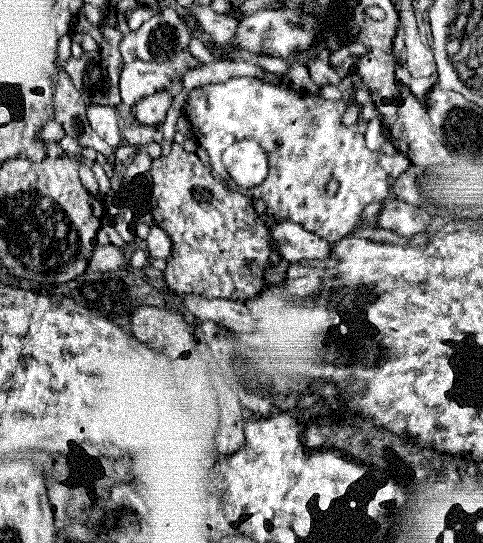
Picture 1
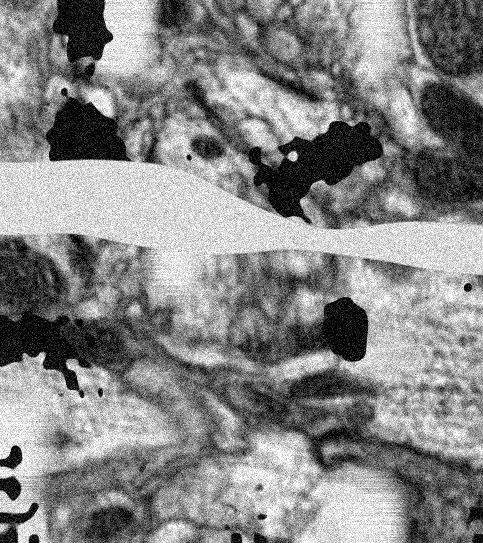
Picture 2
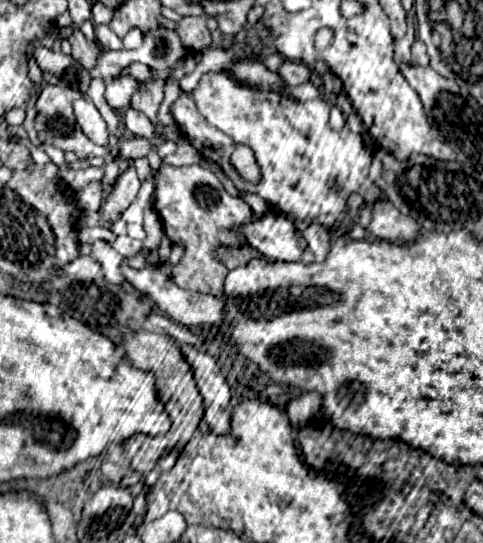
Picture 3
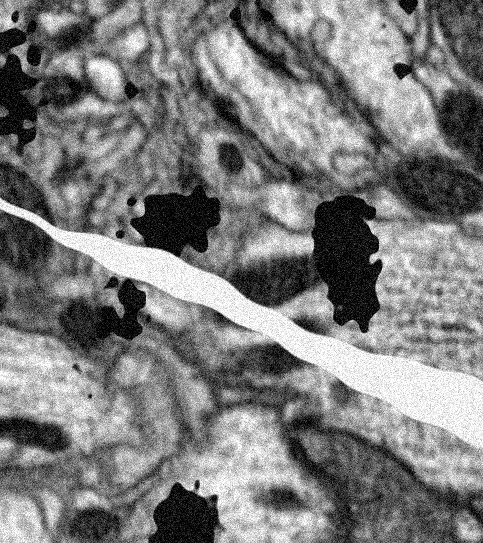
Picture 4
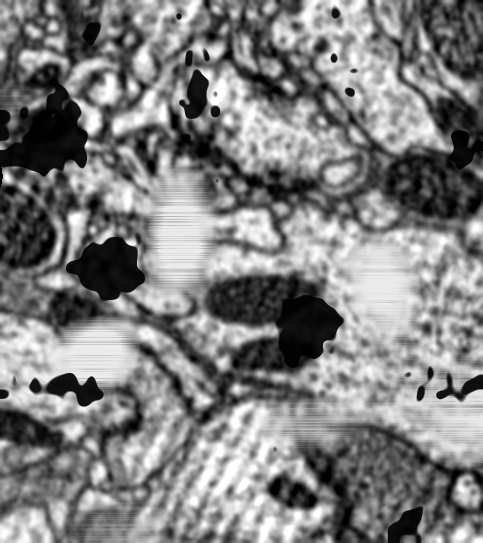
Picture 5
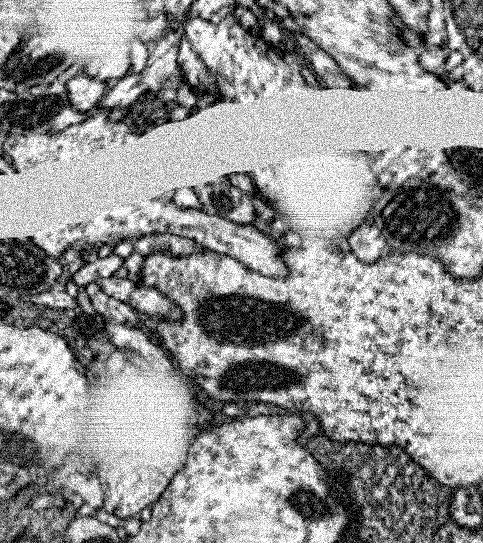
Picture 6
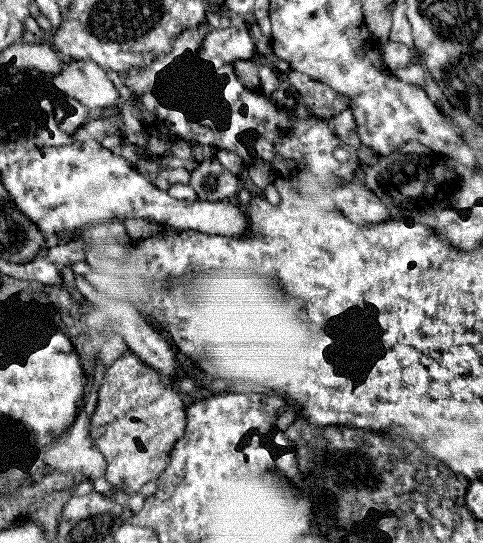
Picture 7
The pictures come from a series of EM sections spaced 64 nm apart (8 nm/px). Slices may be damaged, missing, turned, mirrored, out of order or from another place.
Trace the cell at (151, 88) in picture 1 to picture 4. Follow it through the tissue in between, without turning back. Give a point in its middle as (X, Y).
(133, 42)

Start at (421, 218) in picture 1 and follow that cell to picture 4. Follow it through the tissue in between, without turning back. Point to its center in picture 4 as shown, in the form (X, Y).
(386, 206)

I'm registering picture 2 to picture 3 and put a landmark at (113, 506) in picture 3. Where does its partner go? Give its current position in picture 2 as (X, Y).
(111, 508)

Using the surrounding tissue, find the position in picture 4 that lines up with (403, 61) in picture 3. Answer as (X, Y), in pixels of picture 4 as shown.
(415, 61)

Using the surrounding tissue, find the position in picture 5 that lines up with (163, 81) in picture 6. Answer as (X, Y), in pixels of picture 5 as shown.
(154, 125)

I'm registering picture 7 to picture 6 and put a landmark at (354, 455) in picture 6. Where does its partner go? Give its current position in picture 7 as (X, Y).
(347, 441)

